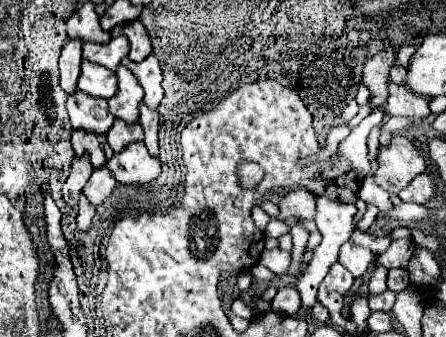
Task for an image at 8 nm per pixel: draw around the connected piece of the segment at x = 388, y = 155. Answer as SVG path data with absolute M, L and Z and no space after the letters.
M397 135L387 147L385 145L379 147L377 171L373 177L375 177L375 183L383 187L389 195L397 195L425 169L427 169L427 163L413 147L413 143Z

